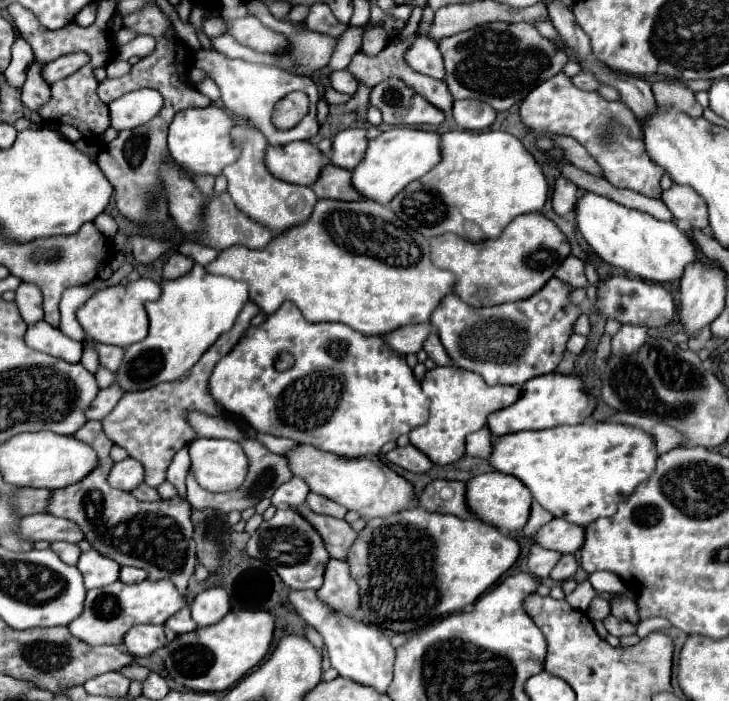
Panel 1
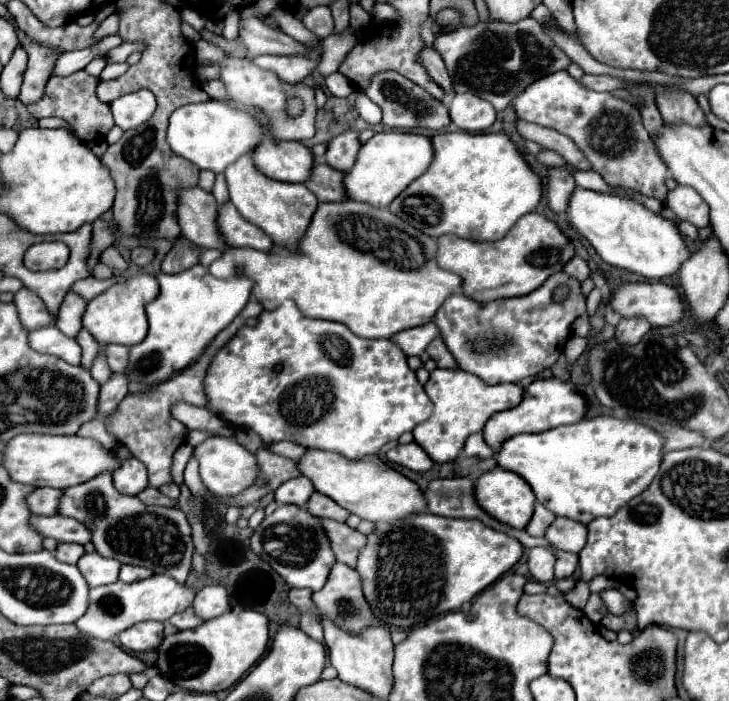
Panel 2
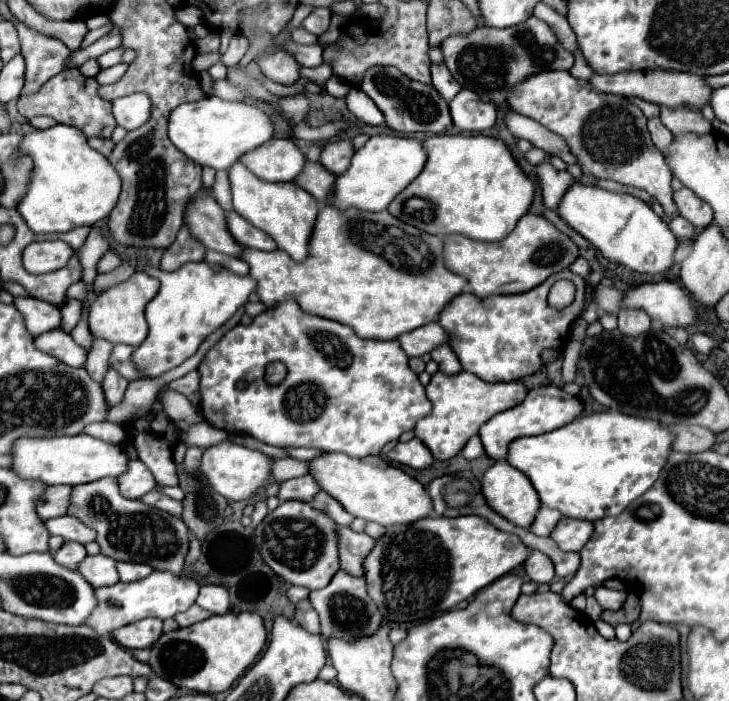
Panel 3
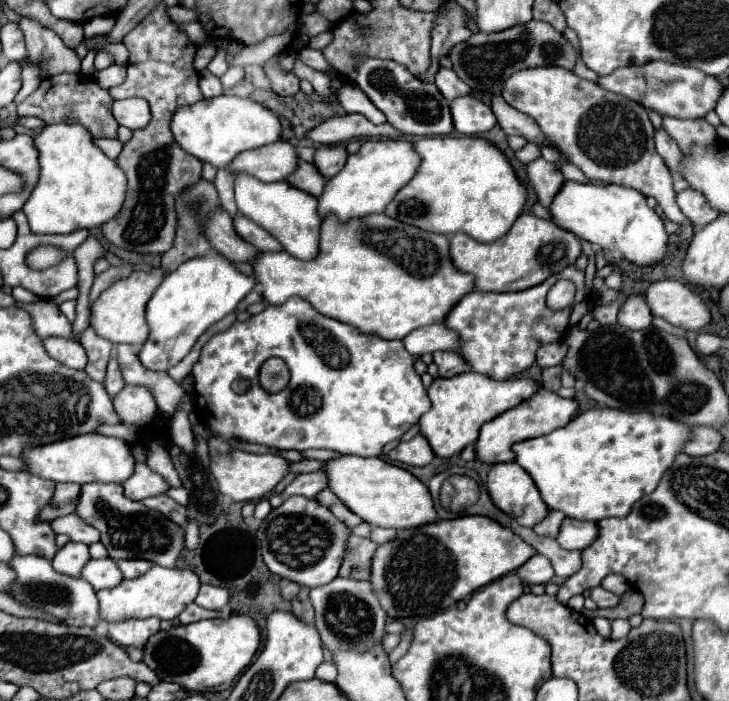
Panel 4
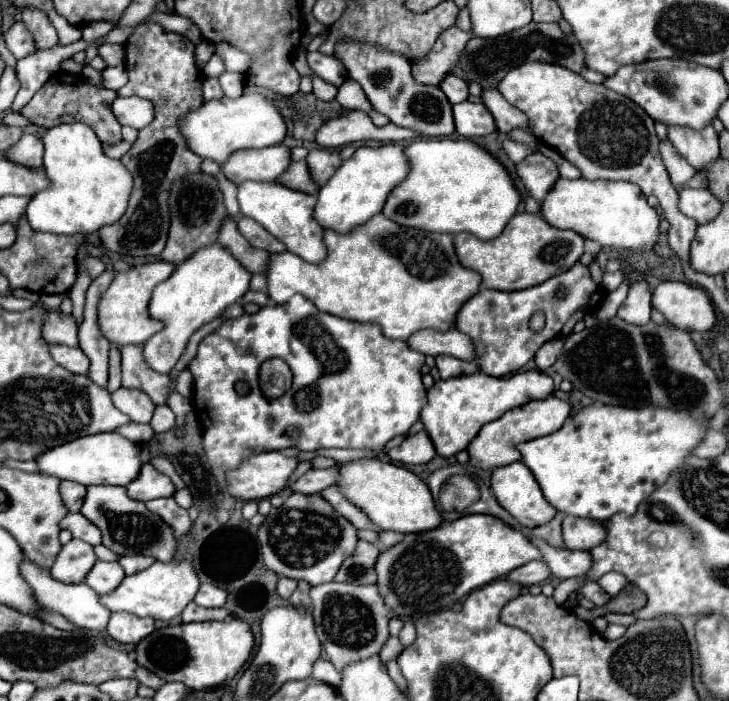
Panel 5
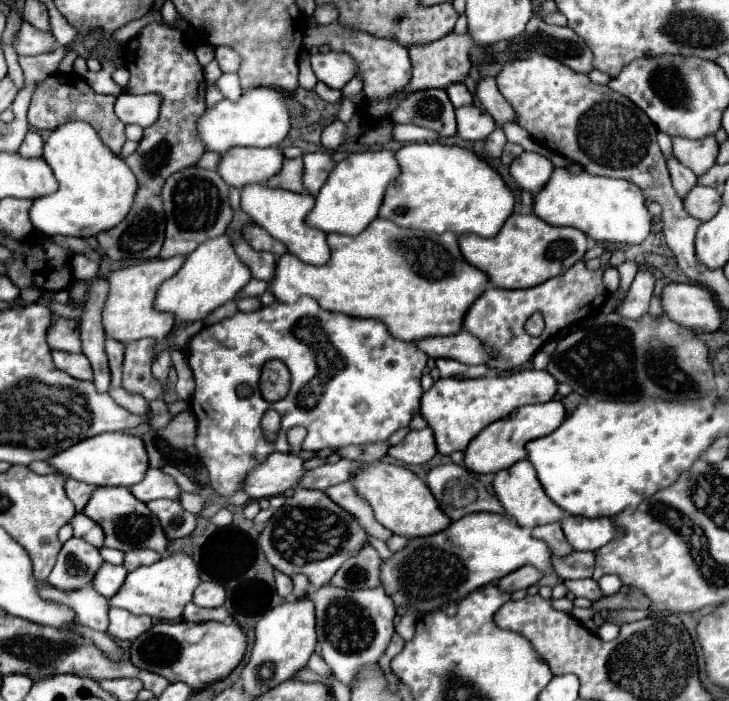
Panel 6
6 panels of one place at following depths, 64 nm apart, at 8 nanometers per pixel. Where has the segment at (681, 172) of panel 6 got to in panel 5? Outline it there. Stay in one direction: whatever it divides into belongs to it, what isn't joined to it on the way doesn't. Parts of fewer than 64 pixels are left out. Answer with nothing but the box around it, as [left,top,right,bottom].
[660,140,696,186]

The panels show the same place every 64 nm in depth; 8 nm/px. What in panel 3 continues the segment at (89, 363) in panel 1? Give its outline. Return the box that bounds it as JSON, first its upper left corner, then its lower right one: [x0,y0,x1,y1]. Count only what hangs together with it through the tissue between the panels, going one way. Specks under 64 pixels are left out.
[72,300,92,352]

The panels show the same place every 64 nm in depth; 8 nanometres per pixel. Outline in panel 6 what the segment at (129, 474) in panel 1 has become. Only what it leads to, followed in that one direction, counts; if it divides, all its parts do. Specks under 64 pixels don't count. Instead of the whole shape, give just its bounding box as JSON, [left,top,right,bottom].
[130,468,180,502]

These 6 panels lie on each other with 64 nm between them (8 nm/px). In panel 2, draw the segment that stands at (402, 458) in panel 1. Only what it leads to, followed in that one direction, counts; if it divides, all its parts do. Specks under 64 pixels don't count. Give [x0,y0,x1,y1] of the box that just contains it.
[386,442,432,472]

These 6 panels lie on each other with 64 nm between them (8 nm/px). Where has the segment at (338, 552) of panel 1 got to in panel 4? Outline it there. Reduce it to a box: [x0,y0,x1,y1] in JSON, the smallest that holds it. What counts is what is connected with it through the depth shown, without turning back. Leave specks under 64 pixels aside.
[340,534,378,580]

